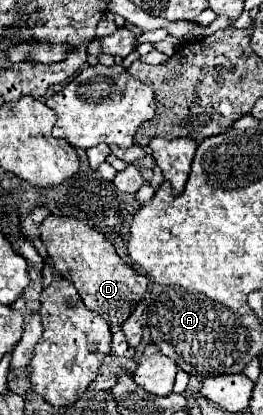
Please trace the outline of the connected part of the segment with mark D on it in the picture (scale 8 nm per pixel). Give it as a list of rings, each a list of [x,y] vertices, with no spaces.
[[[49,215],[41,227],[41,241],[49,253],[49,261],[53,267],[69,279],[83,303],[97,311],[109,325],[121,325],[133,311],[133,307],[141,301],[149,281],[145,275],[133,271],[113,249],[113,243],[105,239],[99,231],[85,225],[73,217]]]

